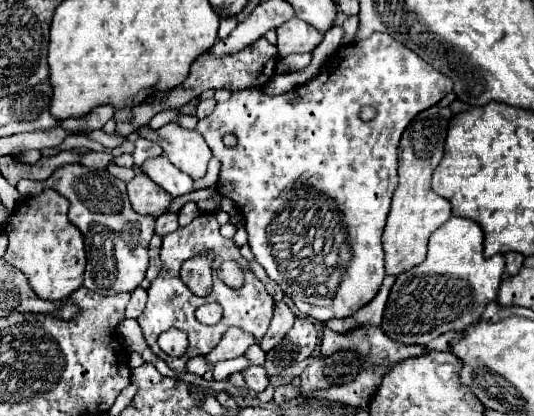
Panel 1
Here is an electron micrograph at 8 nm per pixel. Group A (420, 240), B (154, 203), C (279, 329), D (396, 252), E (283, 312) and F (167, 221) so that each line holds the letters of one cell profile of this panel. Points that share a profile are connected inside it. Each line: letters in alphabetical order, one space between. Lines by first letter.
A D
B
C E
F

